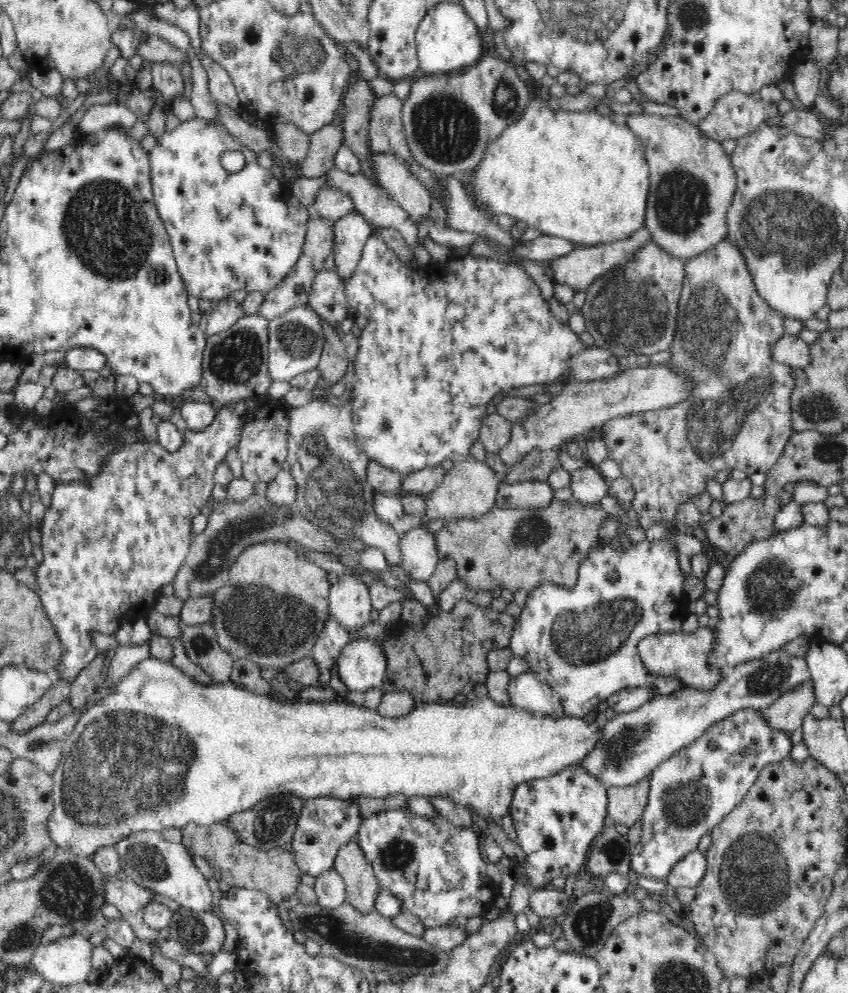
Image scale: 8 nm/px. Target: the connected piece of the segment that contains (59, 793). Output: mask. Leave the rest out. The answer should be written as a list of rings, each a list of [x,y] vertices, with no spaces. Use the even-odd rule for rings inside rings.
[[[152,660],[139,662],[126,677],[122,677],[119,683],[107,694],[106,699],[98,701],[86,712],[78,716],[72,734],[63,744],[62,758],[56,767],[53,777],[53,799],[52,814],[46,822],[45,828],[48,836],[52,839],[52,846],[56,848],[57,854],[63,852],[92,858],[100,847],[106,845],[116,846],[119,840],[139,832],[164,832],[165,828],[184,828],[190,822],[199,826],[208,826],[222,820],[227,820],[236,812],[244,812],[252,808],[265,797],[288,792],[299,796],[304,801],[318,797],[332,797],[333,799],[352,799],[356,796],[380,799],[392,794],[406,796],[443,796],[468,808],[473,808],[478,814],[486,818],[492,818],[496,823],[502,820],[502,816],[509,814],[513,794],[518,784],[534,779],[543,779],[559,773],[566,767],[574,767],[582,764],[584,757],[600,744],[601,719],[589,720],[586,717],[568,718],[538,718],[524,709],[514,706],[500,705],[487,695],[476,697],[475,700],[462,704],[458,702],[458,694],[452,700],[444,703],[416,704],[410,713],[403,716],[385,717],[377,713],[377,709],[354,705],[338,700],[331,702],[316,702],[293,700],[286,704],[270,699],[267,695],[254,694],[244,690],[231,680],[211,685],[197,683],[192,676],[182,672],[172,662]]]

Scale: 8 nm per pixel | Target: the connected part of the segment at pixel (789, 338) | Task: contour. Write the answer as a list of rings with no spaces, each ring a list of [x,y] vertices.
[[[784,334],[771,348],[771,356],[792,369],[801,369],[811,363],[811,347],[798,334]]]

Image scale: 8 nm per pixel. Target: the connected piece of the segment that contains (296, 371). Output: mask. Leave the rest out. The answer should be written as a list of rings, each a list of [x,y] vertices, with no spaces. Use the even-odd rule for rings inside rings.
[[[308,304],[295,306],[273,318],[268,324],[268,366],[271,378],[274,381],[290,381],[317,368],[324,342],[326,339],[320,317]]]

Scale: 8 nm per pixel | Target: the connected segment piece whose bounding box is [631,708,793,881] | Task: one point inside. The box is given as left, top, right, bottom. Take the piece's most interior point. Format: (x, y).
(689, 794)

